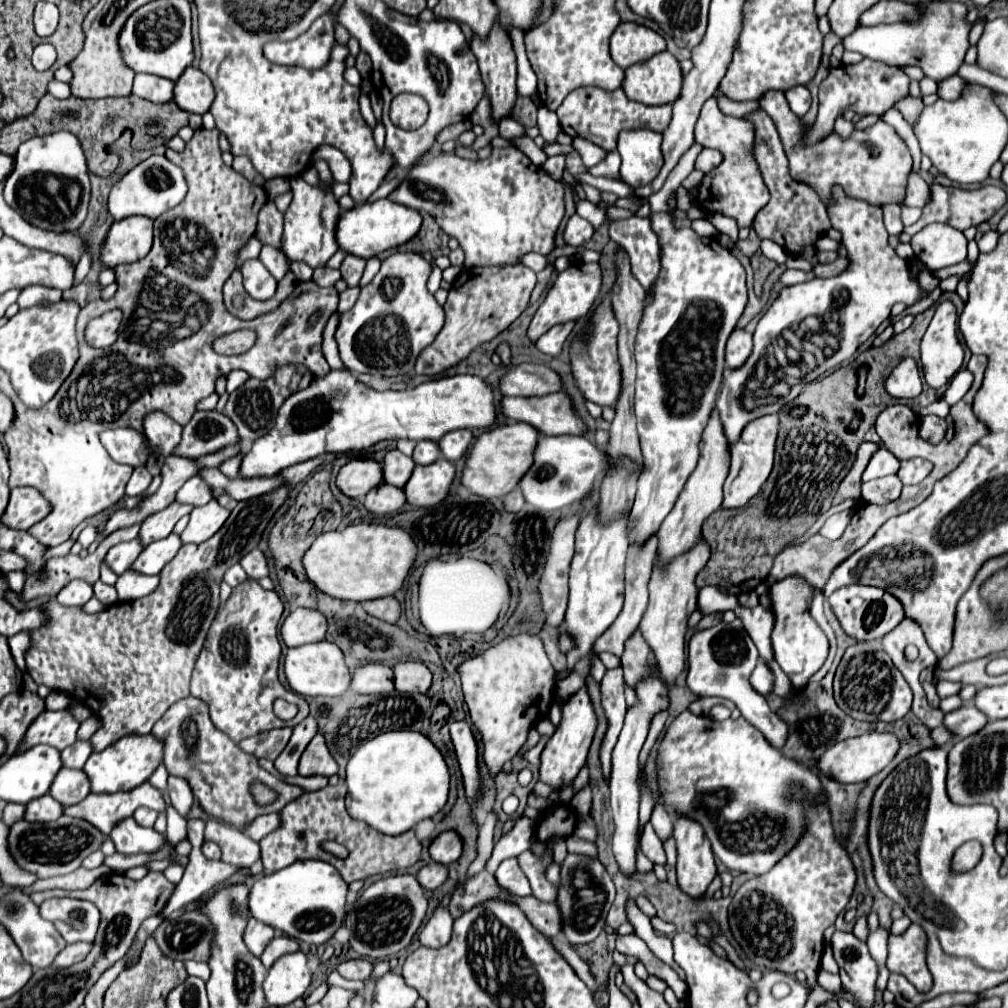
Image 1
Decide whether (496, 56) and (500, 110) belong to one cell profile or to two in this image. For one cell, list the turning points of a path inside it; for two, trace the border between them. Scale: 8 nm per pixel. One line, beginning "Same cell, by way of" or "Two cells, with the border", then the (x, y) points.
Same cell, by way of (495, 103)

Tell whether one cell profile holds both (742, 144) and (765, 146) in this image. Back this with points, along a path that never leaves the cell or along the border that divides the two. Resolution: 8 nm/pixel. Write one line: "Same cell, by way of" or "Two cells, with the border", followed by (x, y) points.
Two cells, with the border (744, 118), (753, 125), (755, 135), (753, 158), (769, 191), (769, 202), (757, 213), (752, 224)

